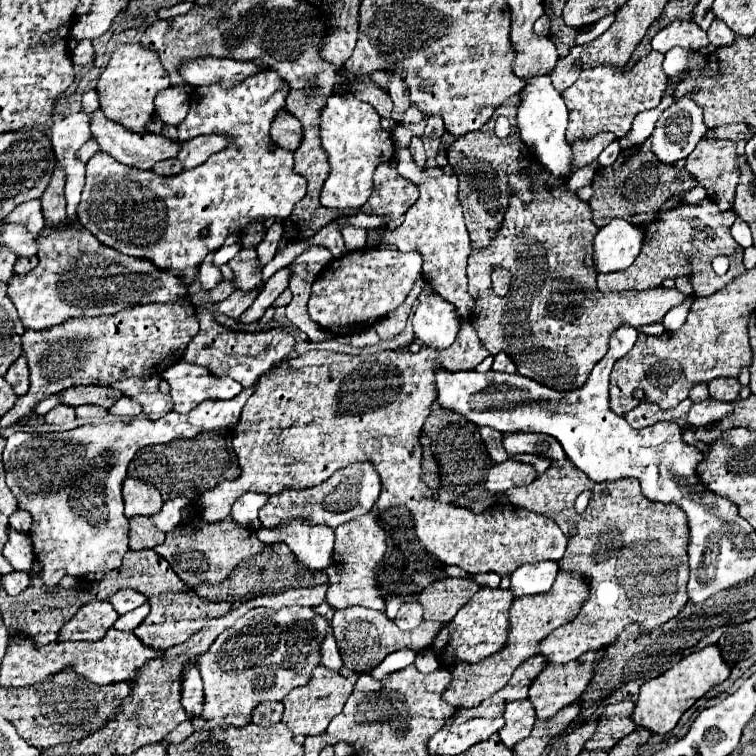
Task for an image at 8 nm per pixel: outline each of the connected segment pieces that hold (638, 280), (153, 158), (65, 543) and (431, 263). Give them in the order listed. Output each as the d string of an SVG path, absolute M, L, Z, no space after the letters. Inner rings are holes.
M710 198L700 200L698 204L678 204L658 216L658 220L646 230L644 246L640 256L622 272L598 274L598 290L600 292L616 292L616 290L650 290L662 286L666 278L688 276L694 286L694 296L712 296L734 278L746 272L742 264L744 248L736 244L730 234L730 226L736 220L736 212L722 212L718 204ZM716 256L728 256L730 270L724 276L718 276L712 270L712 260Z
M100 108L94 110L90 114L90 128L92 128L92 138L100 144L100 148L104 152L108 152L112 158L116 158L118 162L122 164L128 164L128 166L136 166L136 168L142 168L142 170L152 170L152 166L164 158L172 158L176 156L176 152L180 152L180 144L182 142L174 142L166 136L160 136L160 134L136 134L136 132L128 132L124 126L108 120Z
M176 364L162 372L162 378L170 384L170 396L174 402L174 412L168 412L160 420L150 420L146 416L122 420L112 418L98 424L78 426L68 432L16 432L6 440L4 450L4 464L6 464L6 484L18 500L18 506L32 514L34 524L30 528L30 538L34 546L34 556L42 564L40 578L46 588L58 588L58 580L62 576L74 576L84 580L102 580L102 576L110 570L122 566L124 554L130 550L128 534L130 522L124 516L124 502L122 502L122 482L126 478L128 464L132 462L134 454L150 444L168 444L172 440L194 438L200 432L218 430L234 426L240 418L242 406L252 396L252 388L244 388L232 378L218 378L208 372L204 366L188 364L188 374L182 364Z
M398 148L396 158L398 158L398 172L418 186L420 198L416 200L416 204L410 206L410 210L404 214L404 222L396 230L380 228L380 240L374 244L366 244L366 248L378 248L378 244L388 244L400 252L412 252L412 250L420 252L424 260L422 276L430 286L430 290L436 292L446 302L454 304L458 318L466 320L472 314L474 302L472 302L472 296L468 294L466 266L470 256L470 238L468 238L462 208L456 196L458 178L454 172L444 168L424 170L416 166L408 148Z

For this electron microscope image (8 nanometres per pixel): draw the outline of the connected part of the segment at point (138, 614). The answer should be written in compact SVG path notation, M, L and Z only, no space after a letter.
M146 602L146 604L142 604L140 608L136 608L136 610L128 612L128 614L122 614L122 616L116 620L114 628L116 628L116 630L122 630L122 632L132 632L136 626L142 624L142 620L148 616L148 612L150 612L150 604Z

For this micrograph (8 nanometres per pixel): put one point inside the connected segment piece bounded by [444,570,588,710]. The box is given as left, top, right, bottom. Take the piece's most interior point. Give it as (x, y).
(532, 618)

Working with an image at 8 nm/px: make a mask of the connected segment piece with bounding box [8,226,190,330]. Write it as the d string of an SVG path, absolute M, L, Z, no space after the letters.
M76 226L52 228L44 236L40 236L38 246L40 246L38 266L34 270L30 270L28 274L12 276L12 280L8 284L10 300L14 302L24 328L44 330L44 328L52 328L68 318L76 318L76 316L116 314L122 308L130 308L136 304L150 304L150 302L164 304L164 302L176 302L182 298L186 298L186 300L190 298L188 290L180 284L180 280L174 274L156 268L148 260L132 258L132 256L124 256L124 254L116 252L114 248L102 244L86 228L76 228Z

